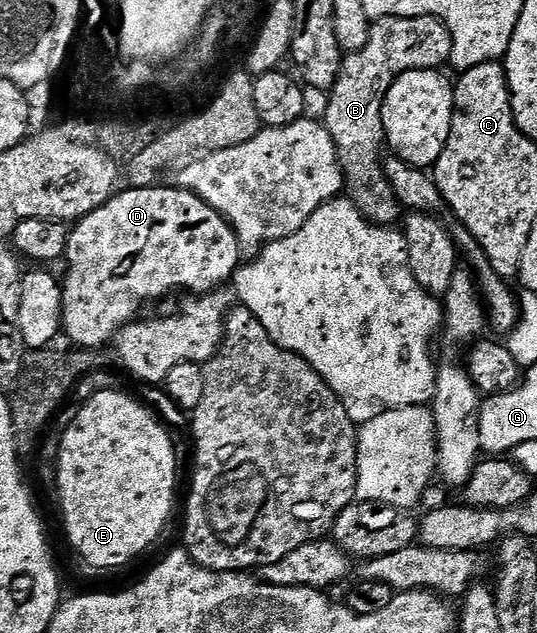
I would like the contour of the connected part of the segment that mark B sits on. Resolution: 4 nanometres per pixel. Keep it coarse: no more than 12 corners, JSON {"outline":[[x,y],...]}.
{"outline":[[435,17],[374,19],[342,59],[323,123],[344,195],[374,226],[403,207],[381,107],[451,50]]}

